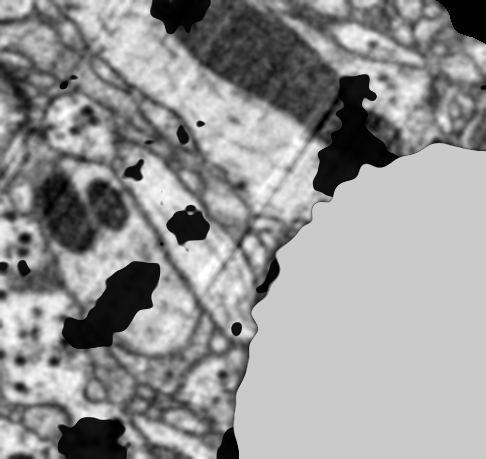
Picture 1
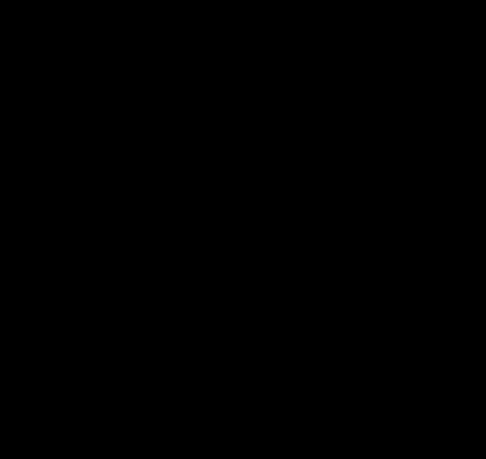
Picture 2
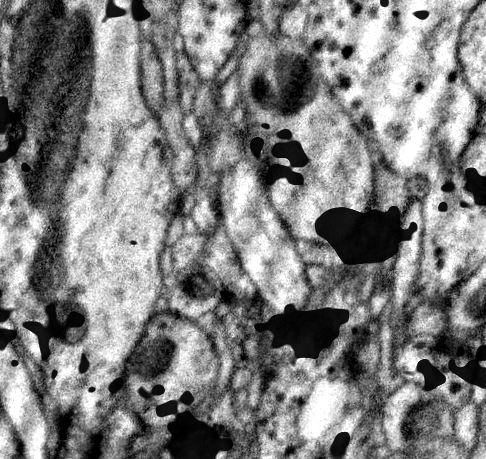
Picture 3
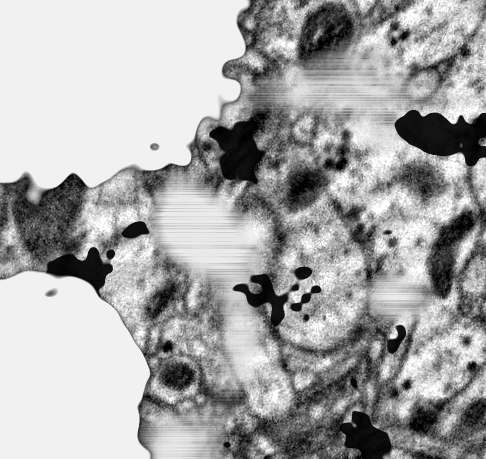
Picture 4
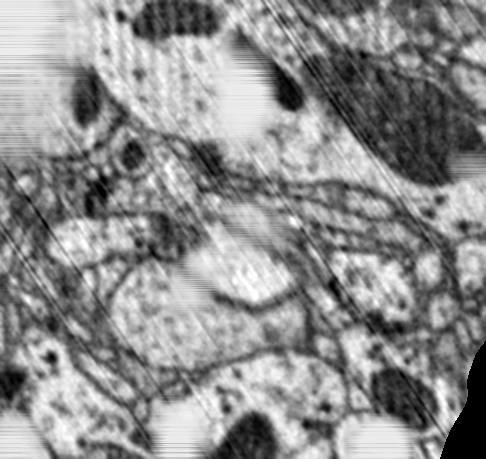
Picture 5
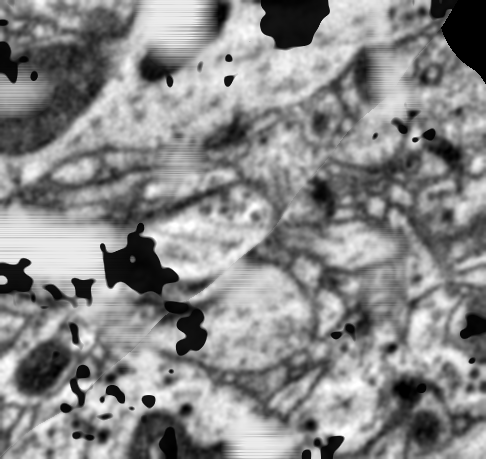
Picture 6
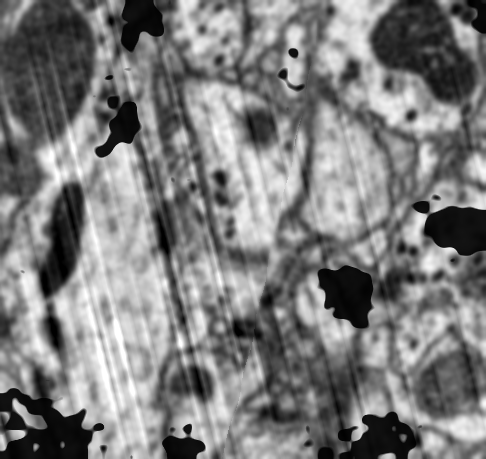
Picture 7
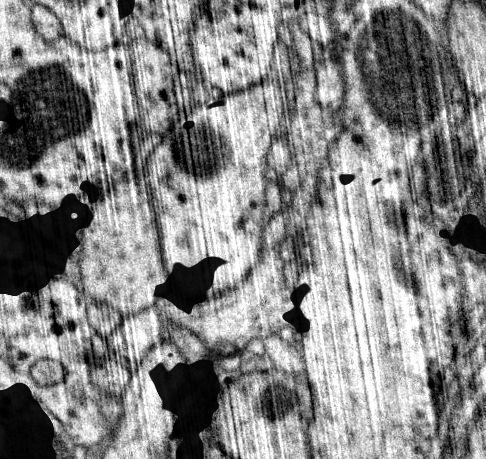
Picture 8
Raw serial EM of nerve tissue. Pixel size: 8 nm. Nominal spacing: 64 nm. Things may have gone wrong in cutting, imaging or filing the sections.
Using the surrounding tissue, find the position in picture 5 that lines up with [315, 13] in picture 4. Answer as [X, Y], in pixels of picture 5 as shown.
[438, 400]

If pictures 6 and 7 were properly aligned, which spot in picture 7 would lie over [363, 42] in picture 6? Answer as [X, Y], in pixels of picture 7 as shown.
[147, 394]

